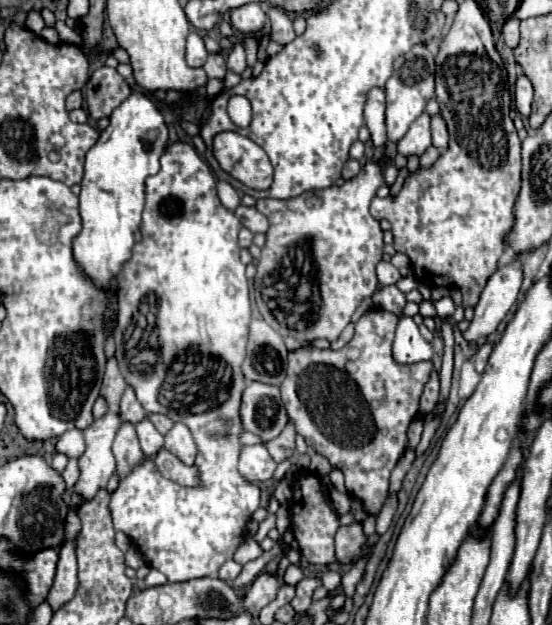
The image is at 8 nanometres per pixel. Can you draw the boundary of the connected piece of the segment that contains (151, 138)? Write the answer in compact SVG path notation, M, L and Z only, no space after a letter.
M134 90L112 114L108 128L86 154L86 172L80 190L82 232L74 240L74 260L98 284L108 286L130 258L134 232L140 226L146 178L158 172L158 160L168 144L168 126L154 98Z

